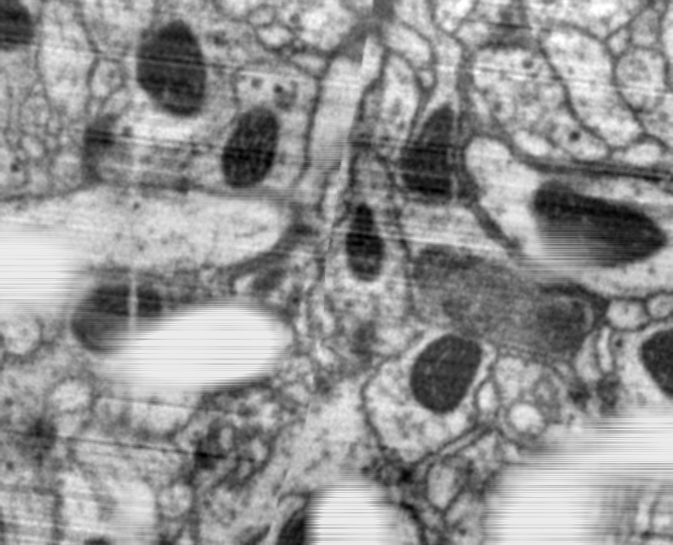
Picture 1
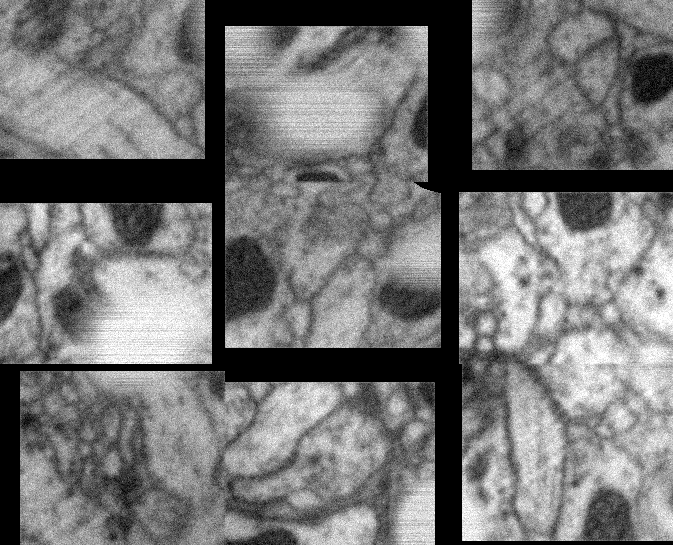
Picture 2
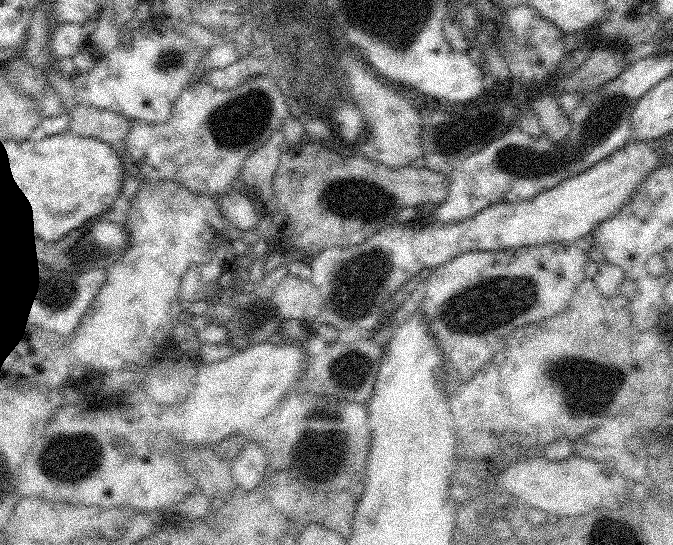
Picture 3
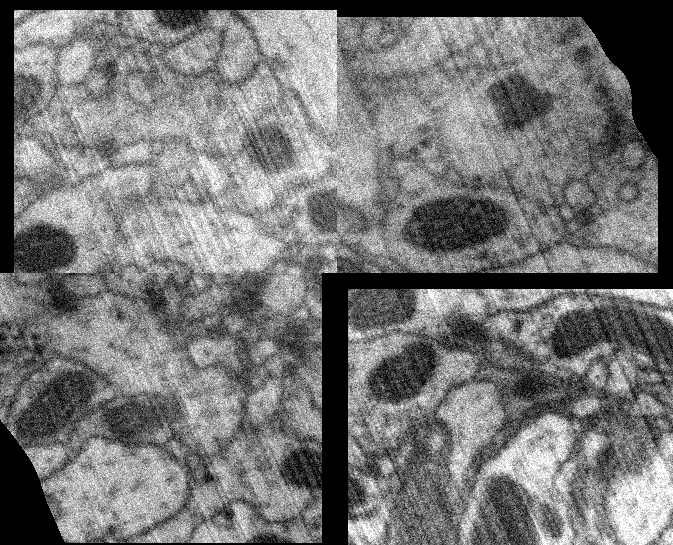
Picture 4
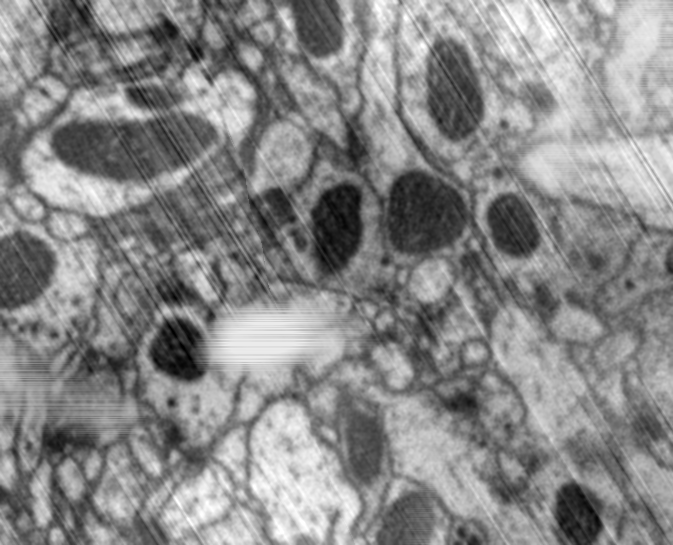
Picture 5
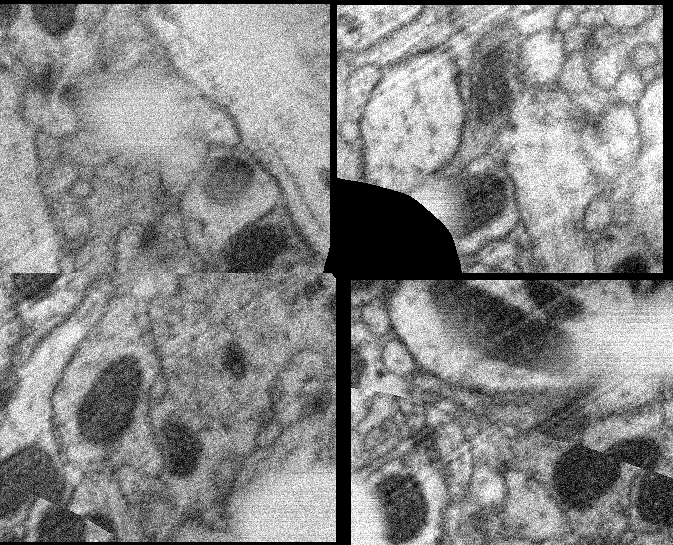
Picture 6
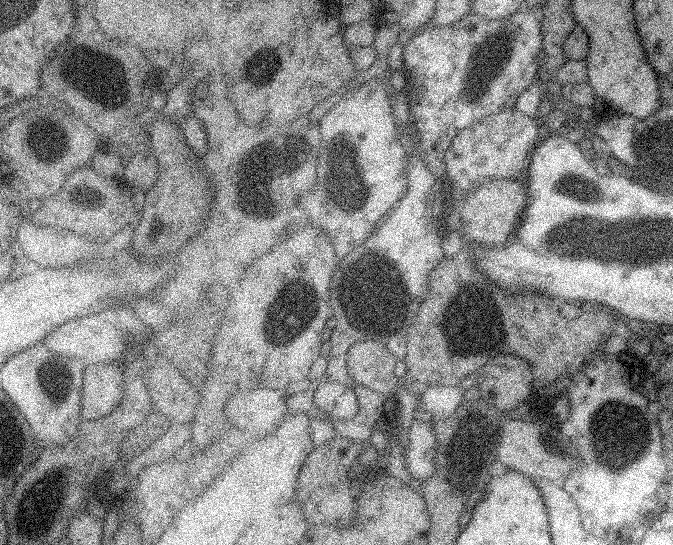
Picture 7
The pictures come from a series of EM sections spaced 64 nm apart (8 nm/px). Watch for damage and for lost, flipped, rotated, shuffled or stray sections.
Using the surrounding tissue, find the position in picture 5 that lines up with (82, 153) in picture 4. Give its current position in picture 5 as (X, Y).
(655, 440)

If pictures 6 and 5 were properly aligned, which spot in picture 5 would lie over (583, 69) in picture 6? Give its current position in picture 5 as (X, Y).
(427, 359)

